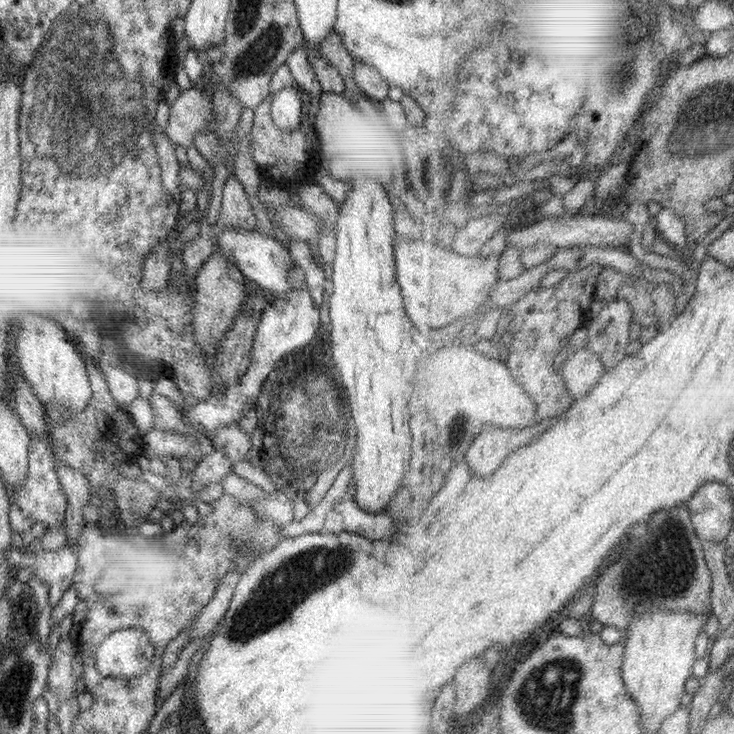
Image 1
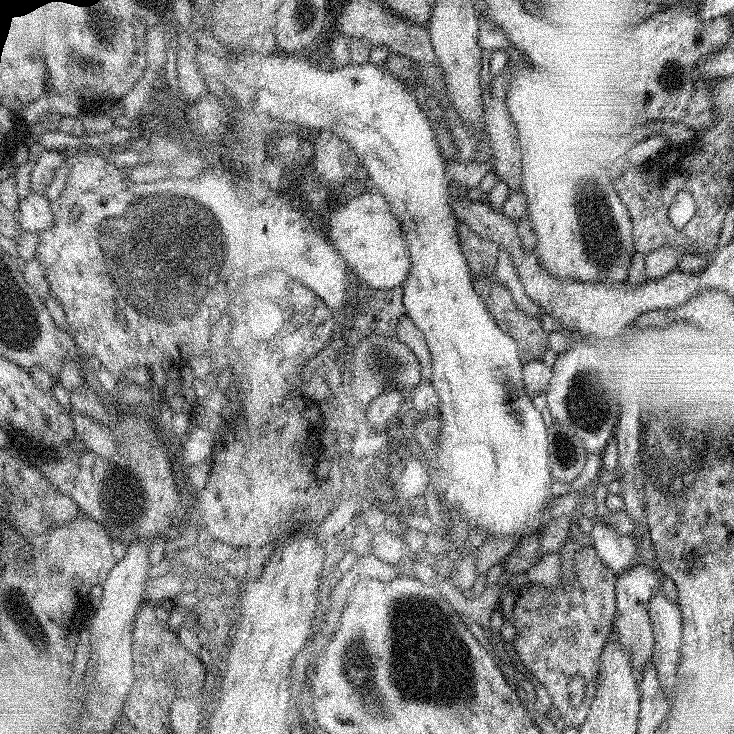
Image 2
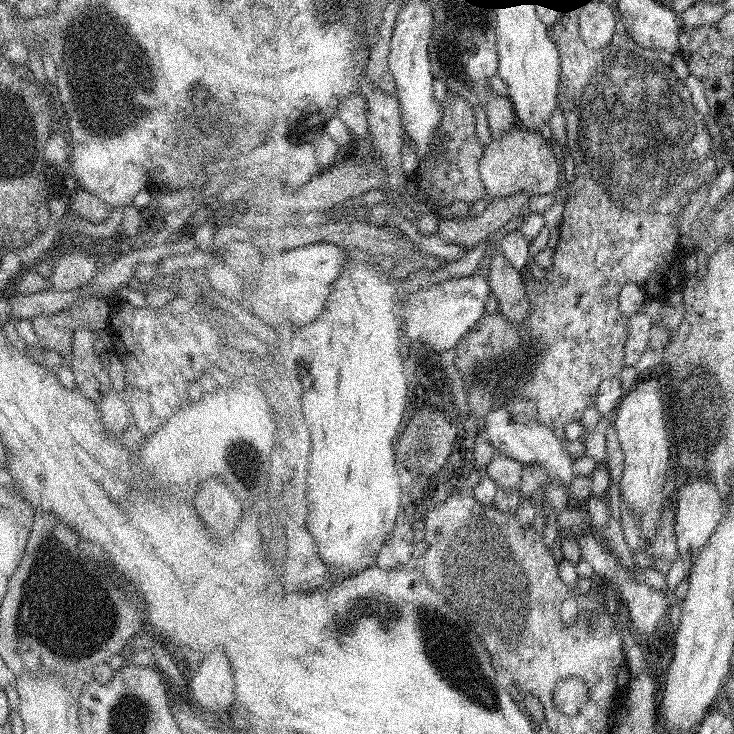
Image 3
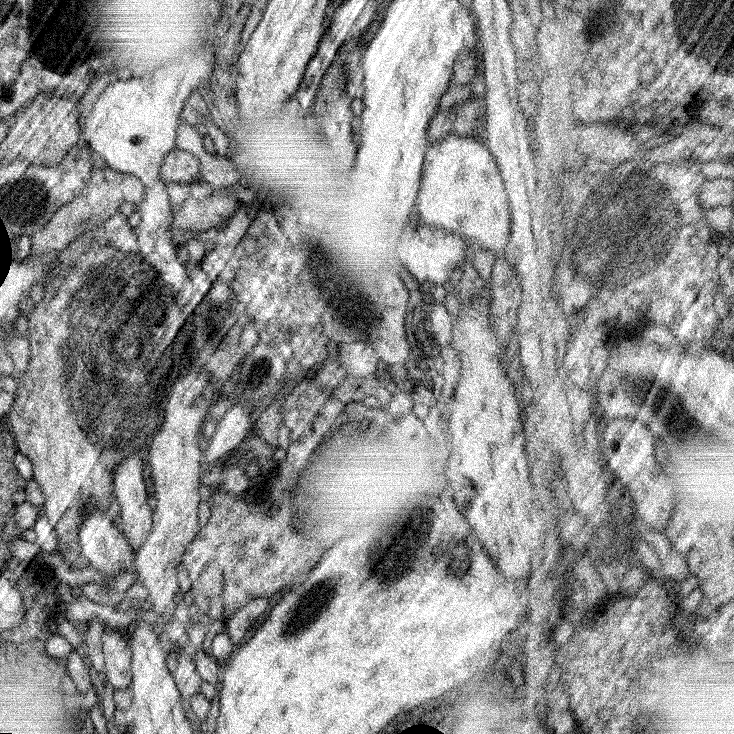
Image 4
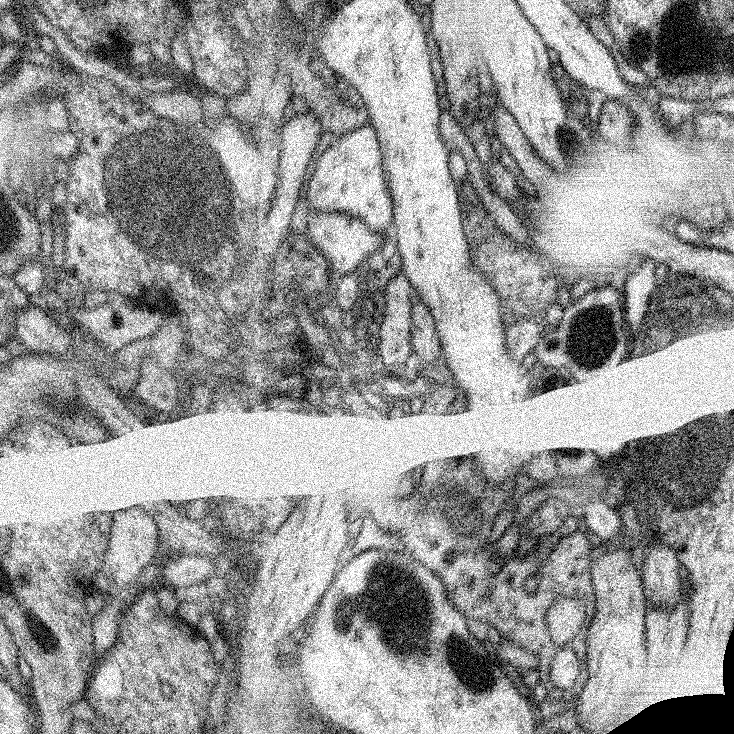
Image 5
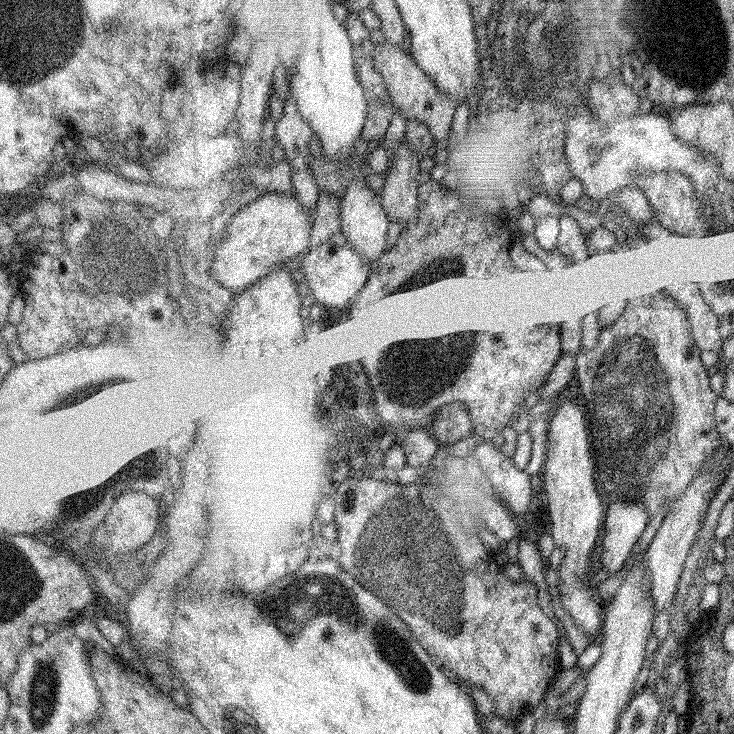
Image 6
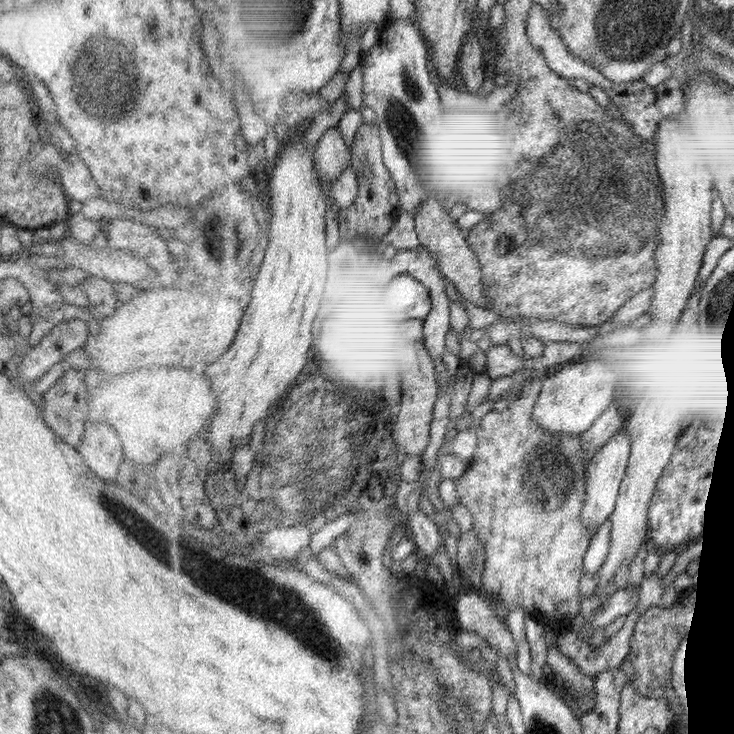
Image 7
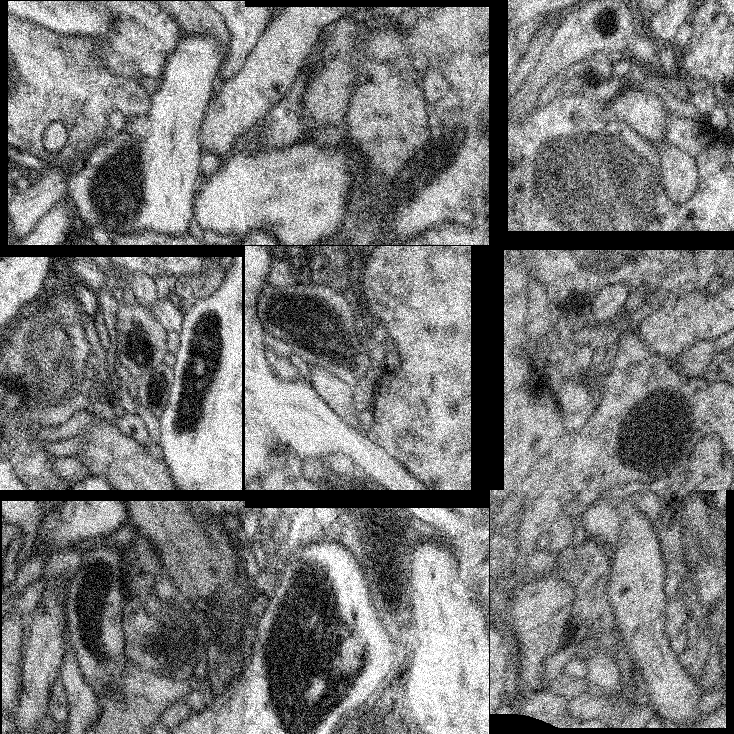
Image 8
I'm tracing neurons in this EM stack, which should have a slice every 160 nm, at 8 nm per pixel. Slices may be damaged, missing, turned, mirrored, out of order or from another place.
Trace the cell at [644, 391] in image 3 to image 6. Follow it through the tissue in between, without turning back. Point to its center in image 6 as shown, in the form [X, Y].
[577, 512]

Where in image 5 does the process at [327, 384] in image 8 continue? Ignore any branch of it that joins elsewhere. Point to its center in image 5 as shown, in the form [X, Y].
[396, 337]

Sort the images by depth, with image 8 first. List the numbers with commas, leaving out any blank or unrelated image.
8, 2, 5, 4, 6, 3, 1, 7

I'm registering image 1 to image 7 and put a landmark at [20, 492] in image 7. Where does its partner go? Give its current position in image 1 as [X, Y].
[569, 497]

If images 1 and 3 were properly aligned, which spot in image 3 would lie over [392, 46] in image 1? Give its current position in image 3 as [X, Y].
[330, 89]

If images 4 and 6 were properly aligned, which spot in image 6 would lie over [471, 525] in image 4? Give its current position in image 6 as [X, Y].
[285, 597]

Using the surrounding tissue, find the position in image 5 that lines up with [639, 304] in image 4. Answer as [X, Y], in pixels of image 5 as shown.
[148, 274]

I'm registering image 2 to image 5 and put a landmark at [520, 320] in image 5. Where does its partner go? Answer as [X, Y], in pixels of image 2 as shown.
[520, 372]

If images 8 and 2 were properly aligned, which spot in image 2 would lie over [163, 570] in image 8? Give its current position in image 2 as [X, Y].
[576, 620]

